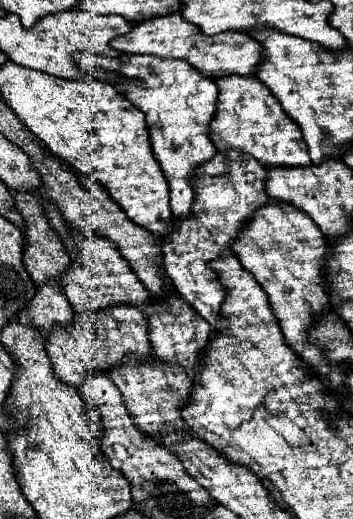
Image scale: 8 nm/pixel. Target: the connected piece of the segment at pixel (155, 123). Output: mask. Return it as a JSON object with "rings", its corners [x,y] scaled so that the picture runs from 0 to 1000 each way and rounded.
{"rings":[[[215,102],[210,118],[227,125],[238,141],[261,141],[272,133],[334,137],[346,148],[397,152],[402,164],[340,168],[397,214],[408,214],[425,252],[425,276],[442,310],[453,314],[465,341],[482,356],[482,395],[487,410],[510,426],[544,422],[544,391],[550,391],[550,329],[572,314],[595,310],[612,299],[612,283],[595,264],[595,237],[612,222],[618,202],[618,168],[606,156],[578,148],[572,141],[550,141],[550,133],[527,118],[504,114],[459,114],[431,106],[334,106],[334,110],[289,110],[266,102]]]}

